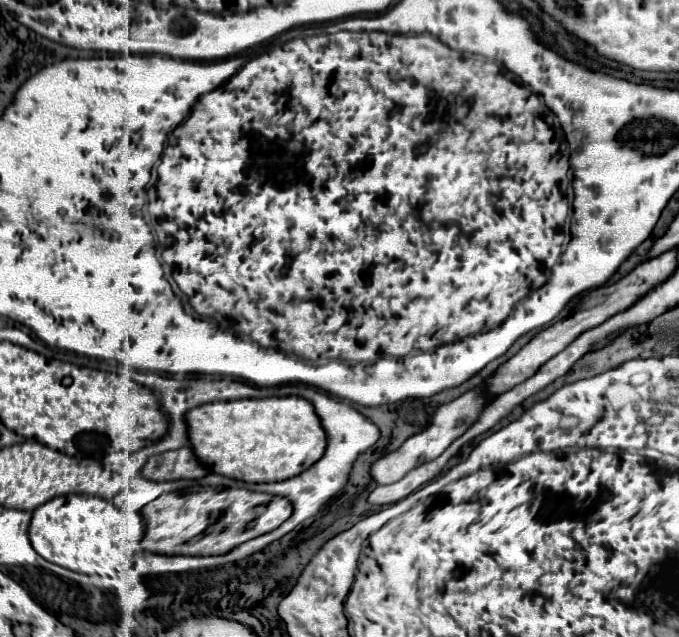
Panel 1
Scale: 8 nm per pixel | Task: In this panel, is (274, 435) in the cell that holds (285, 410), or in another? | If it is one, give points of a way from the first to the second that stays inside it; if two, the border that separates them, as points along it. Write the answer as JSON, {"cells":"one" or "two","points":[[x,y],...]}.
{"cells":"one","points":[[281,423]]}

